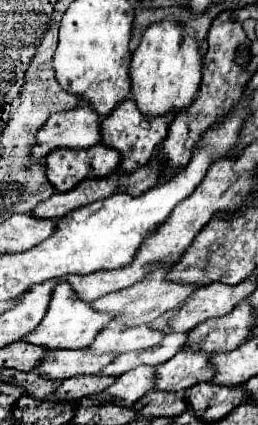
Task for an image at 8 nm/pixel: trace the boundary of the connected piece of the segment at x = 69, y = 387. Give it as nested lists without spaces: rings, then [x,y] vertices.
[[[76,375],[68,381],[62,381],[54,391],[54,399],[60,403],[66,401],[80,401],[82,397],[94,397],[100,389],[106,389],[114,377],[100,377],[100,375]]]

